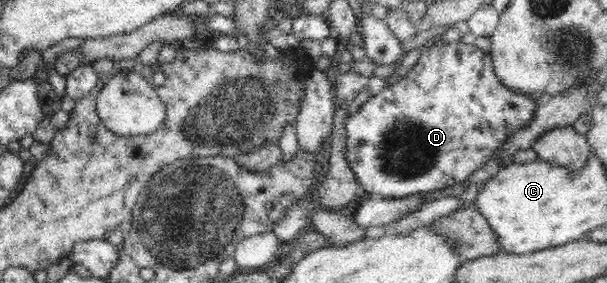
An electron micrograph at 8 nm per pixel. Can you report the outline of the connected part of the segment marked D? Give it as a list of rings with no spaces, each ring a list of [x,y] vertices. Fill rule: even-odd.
[[[462,41],[452,43],[431,42],[421,49],[421,55],[416,64],[408,74],[391,86],[384,89],[360,107],[357,112],[348,115],[345,121],[346,128],[346,158],[350,162],[350,167],[362,184],[362,189],[366,195],[371,198],[406,198],[420,192],[436,191],[444,187],[452,187],[457,183],[462,183],[467,177],[472,175],[476,169],[481,168],[489,159],[492,159],[493,153],[508,139],[513,133],[520,131],[520,128],[526,127],[527,123],[534,117],[537,105],[542,103],[538,99],[532,99],[529,95],[522,95],[515,91],[510,91],[505,85],[502,85],[492,65],[492,56],[485,51],[480,50],[475,44],[466,44]]]

